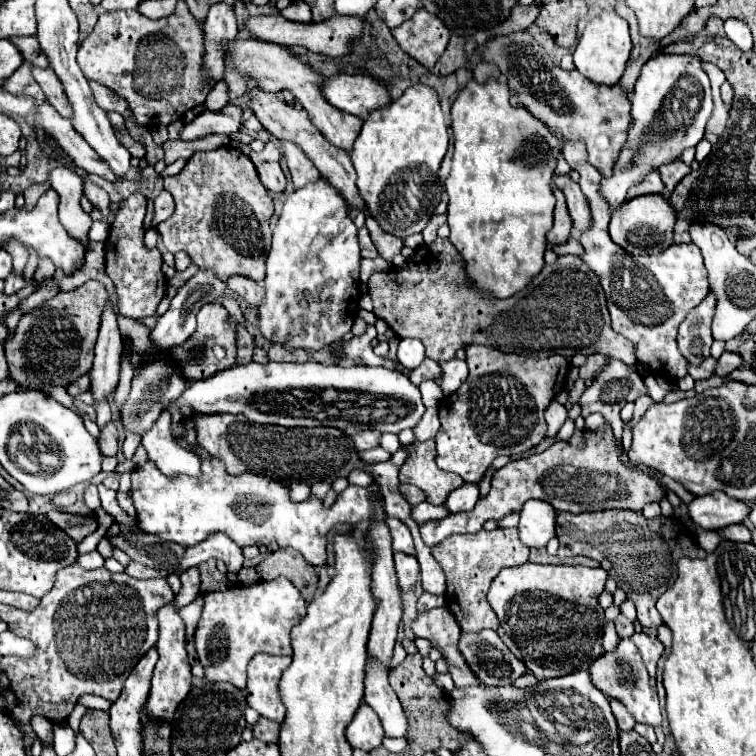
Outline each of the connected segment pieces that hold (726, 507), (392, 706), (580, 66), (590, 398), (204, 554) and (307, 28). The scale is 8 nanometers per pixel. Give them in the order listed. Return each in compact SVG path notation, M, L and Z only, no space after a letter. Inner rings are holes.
M711 492L705 496L693 498L689 504L689 516L695 524L709 530L719 530L731 524L741 524L751 512L751 506L731 498L723 492Z
M371 660L367 662L367 678L365 678L365 704L369 704L385 730L385 736L389 738L401 738L407 736L409 720L403 712L403 706L389 686L387 674L379 670L379 666L371 666Z
M603 12L601 16L593 18L585 26L585 30L579 38L579 44L573 52L573 60L575 60L575 68L591 82L615 86L625 72L629 54L631 54L631 36L629 36L627 22L621 16L617 16L615 12Z
M611 360L609 368L599 376L579 398L581 416L587 418L593 412L601 412L611 428L618 442L622 440L624 422L619 418L623 404L635 402L639 396L647 394L643 378L629 370L623 362Z
M211 534L211 538L199 542L199 546L193 546L191 550L185 550L177 574L180 575L187 568L197 566L197 564L211 558L223 560L227 564L229 572L239 572L241 566L243 566L241 546L237 542L233 542L227 534Z
M249 16L245 20L245 28L251 32L253 38L259 38L263 42L273 42L279 46L305 46L311 52L319 52L331 58L343 56L349 50L349 42L361 34L363 30L363 18L355 16L333 16L323 22L311 22L311 24L301 24L301 22L287 22L281 16Z

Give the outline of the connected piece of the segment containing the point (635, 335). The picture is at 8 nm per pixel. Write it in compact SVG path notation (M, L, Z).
M569 138L563 140L563 156L567 160L567 164L579 172L579 186L583 190L583 194L587 196L589 200L589 206L591 206L591 214L593 214L593 224L591 224L591 230L585 230L581 234L581 244L585 246L585 254L583 254L583 260L585 264L595 272L595 276L599 278L603 290L605 290L605 296L607 296L607 308L609 308L609 316L611 316L611 328L625 336L627 340L633 342L635 346L635 358L641 366L647 366L651 374L661 376L669 382L677 382L681 378L687 376L687 360L681 356L681 352L677 350L677 330L679 330L679 324L687 318L687 314L699 306L703 302L703 298L707 296L709 292L709 286L707 286L707 270L703 266L703 256L701 256L701 250L695 246L695 244L673 244L669 246L667 250L659 252L657 256L631 256L627 254L621 246L617 246L611 236L609 236L609 218L611 218L611 208L607 206L607 202L603 202L603 198L599 198L599 170L593 168L589 162L587 162L587 150L583 146L581 140L575 140L571 142Z

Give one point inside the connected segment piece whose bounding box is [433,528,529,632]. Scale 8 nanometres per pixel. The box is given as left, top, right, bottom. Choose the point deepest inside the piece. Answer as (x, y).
(470, 561)

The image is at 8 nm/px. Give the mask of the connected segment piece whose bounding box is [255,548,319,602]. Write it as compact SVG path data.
M283 548L283 550L271 552L255 570L263 580L271 580L275 576L289 578L293 586L301 590L307 602L311 602L315 596L317 580L319 580L315 566L311 566L297 550Z

